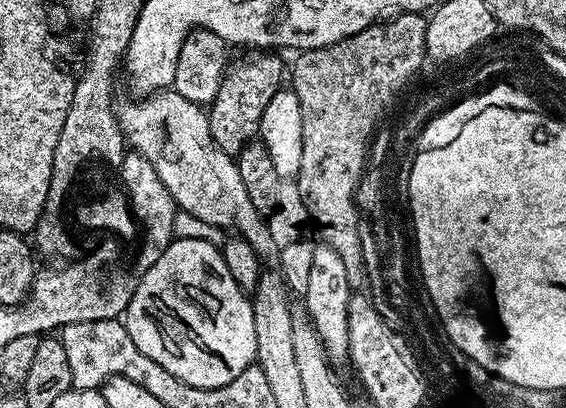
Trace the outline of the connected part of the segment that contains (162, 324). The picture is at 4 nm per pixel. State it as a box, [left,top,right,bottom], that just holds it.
[126,237,256,389]

